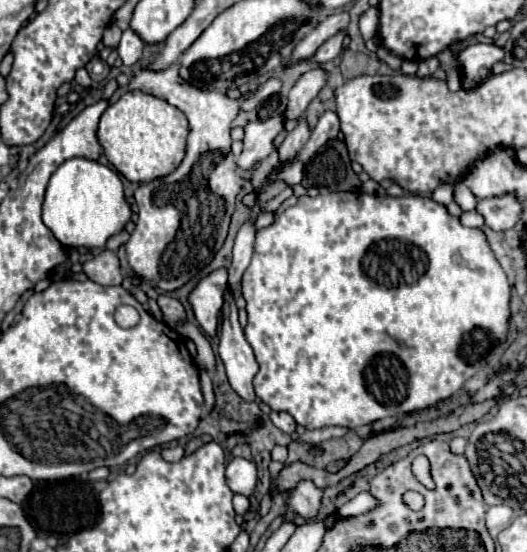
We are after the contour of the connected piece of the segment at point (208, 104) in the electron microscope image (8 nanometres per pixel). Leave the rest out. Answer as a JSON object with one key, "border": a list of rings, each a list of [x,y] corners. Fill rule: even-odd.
{"border":[[[180,62],[162,72],[138,70],[130,76],[128,84],[128,90],[142,90],[170,102],[182,110],[190,122],[190,136],[182,164],[172,174],[146,182],[136,190],[136,232],[128,240],[128,256],[124,248],[118,250],[120,266],[128,276],[152,280],[162,290],[176,290],[184,286],[184,282],[192,280],[210,264],[228,236],[238,196],[246,184],[230,150],[230,130],[234,118],[242,110],[242,102],[254,94],[254,90],[250,90],[240,98],[228,98],[218,90],[202,90],[186,82],[178,70]],[[196,164],[198,170],[194,168]]]}

